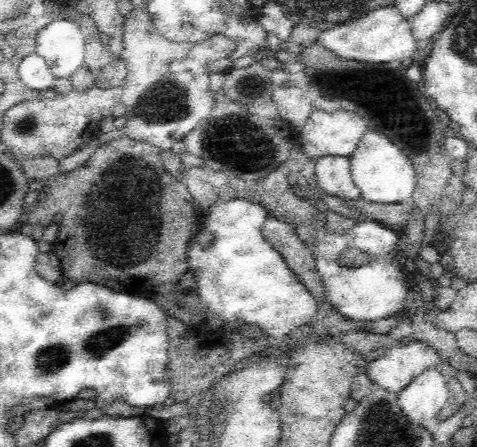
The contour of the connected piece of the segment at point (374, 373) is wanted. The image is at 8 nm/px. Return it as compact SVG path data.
M413 339L407 340L407 344L394 347L391 345L391 348L388 347L386 351L383 349L383 355L368 362L366 373L374 384L398 395L398 393L403 390L403 388L406 388L421 372L431 367L439 369L447 378L455 376L456 370L440 357L437 349L431 348L426 342Z

